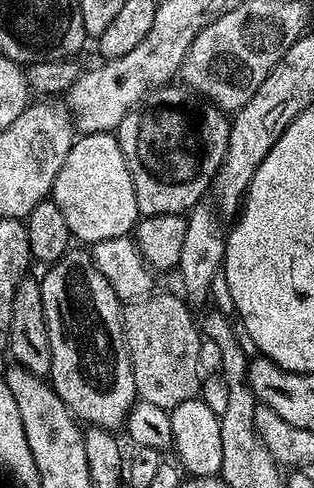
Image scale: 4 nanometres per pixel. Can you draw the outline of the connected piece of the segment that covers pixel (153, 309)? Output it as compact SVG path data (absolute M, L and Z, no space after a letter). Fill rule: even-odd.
M162 292L135 304L127 303L122 309L122 335L130 352L138 396L167 410L180 406L180 398L188 400L188 394L197 397L200 392L198 355L204 340L187 301L178 296Z

